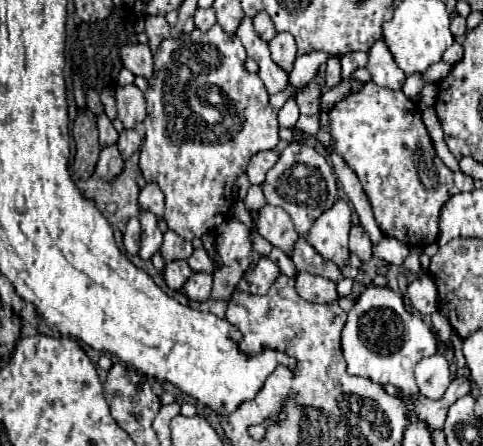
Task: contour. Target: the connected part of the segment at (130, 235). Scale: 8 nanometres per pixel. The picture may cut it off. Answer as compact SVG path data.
M131 218L127 222L125 234L123 234L123 246L129 254L137 254L139 252L139 240L141 240L141 226L139 226L139 218Z

